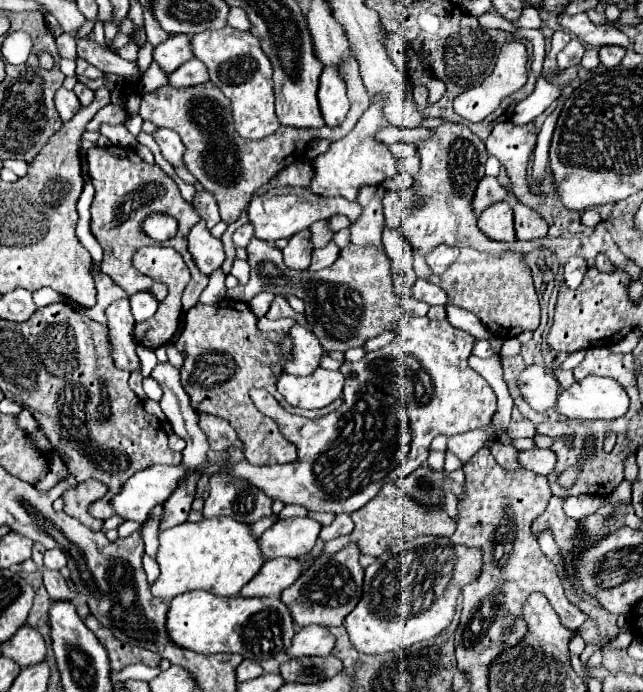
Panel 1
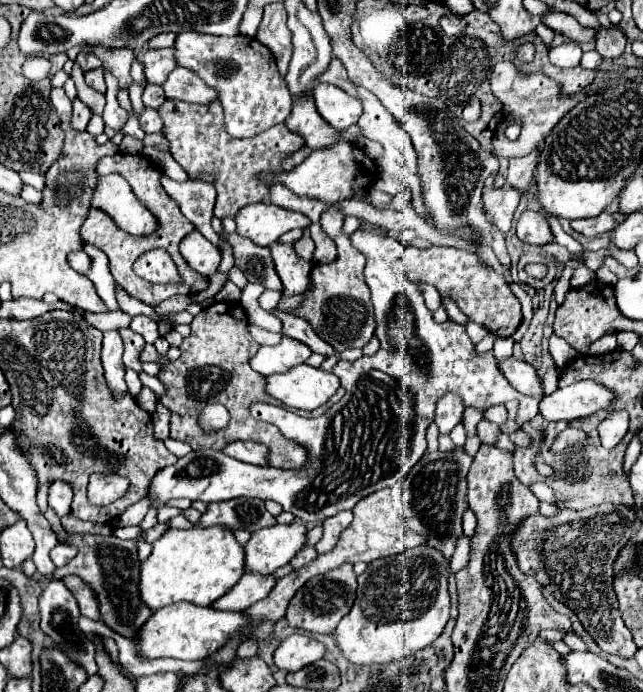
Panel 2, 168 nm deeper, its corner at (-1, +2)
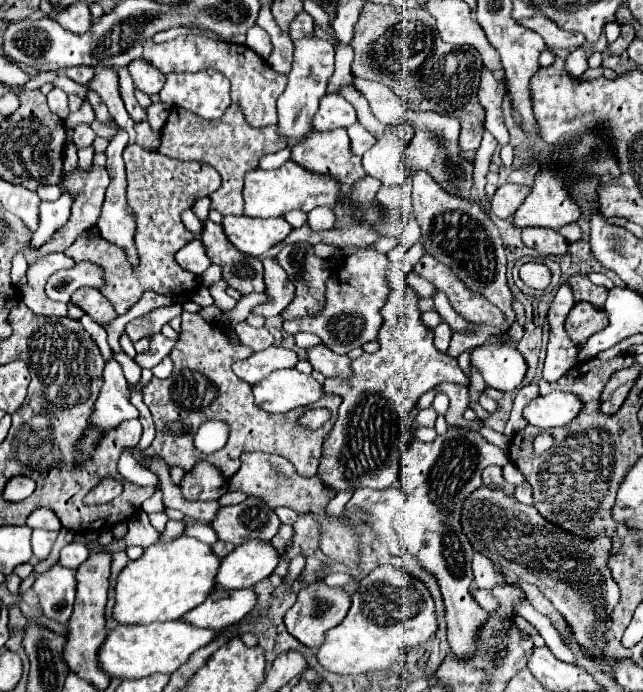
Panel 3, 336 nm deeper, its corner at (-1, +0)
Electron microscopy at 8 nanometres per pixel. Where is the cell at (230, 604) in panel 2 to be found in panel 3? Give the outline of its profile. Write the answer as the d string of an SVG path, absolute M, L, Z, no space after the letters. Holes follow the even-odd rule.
M251 588L243 590L215 590L203 604L185 614L185 622L199 628L221 630L225 626L237 624L247 612L257 604L257 594Z

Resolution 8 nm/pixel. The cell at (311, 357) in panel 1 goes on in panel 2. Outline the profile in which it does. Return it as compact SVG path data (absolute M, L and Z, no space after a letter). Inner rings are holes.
M283 336L277 346L261 346L259 352L249 360L249 364L253 370L257 370L257 374L271 376L277 372L287 372L297 364L303 364L309 356L311 350L305 344Z

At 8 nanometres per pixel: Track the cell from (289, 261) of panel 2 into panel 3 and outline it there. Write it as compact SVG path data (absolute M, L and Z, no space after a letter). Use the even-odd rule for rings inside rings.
M275 256L265 258L263 260L263 266L265 266L265 286L267 286L267 294L271 296L271 302L253 308L253 312L259 314L259 316L269 318L269 316L281 314L283 308L293 300L295 286L287 278L285 270L281 268L281 264L277 262Z

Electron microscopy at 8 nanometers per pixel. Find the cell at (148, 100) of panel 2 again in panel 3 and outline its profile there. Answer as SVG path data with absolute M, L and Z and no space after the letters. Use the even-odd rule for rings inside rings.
M155 102L155 104L151 104L149 108L147 108L147 120L149 120L149 124L151 124L151 130L161 138L161 128L163 128L163 124L167 122L167 116L169 116L169 106L167 104L163 104L163 102Z

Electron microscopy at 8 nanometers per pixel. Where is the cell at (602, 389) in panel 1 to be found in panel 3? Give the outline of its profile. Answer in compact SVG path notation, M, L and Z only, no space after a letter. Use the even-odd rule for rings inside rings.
M551 392L529 402L523 410L523 416L529 424L539 428L565 426L583 410L583 402L573 392Z

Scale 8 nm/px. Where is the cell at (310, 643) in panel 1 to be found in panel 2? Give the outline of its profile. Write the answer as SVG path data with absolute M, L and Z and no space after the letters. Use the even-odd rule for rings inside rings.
M293 634L277 646L277 650L273 652L273 660L279 670L295 672L321 660L323 654L325 654L325 646L319 640L307 634Z

